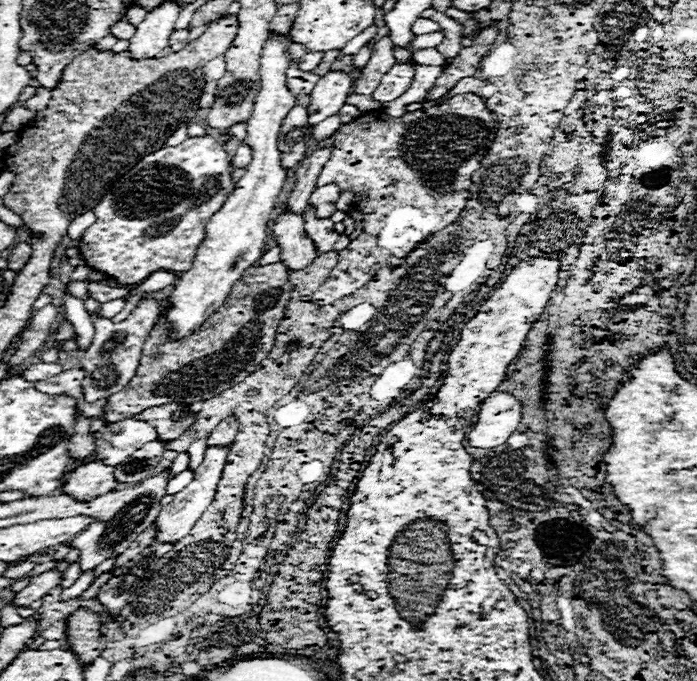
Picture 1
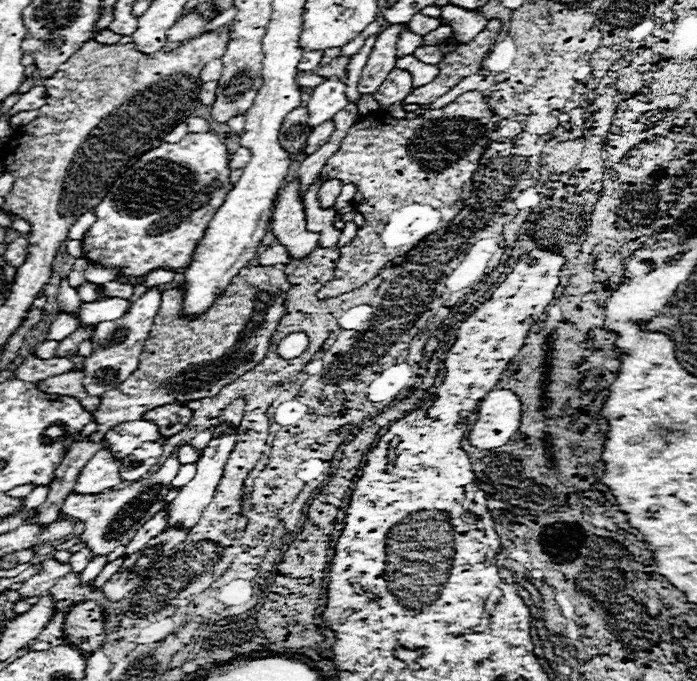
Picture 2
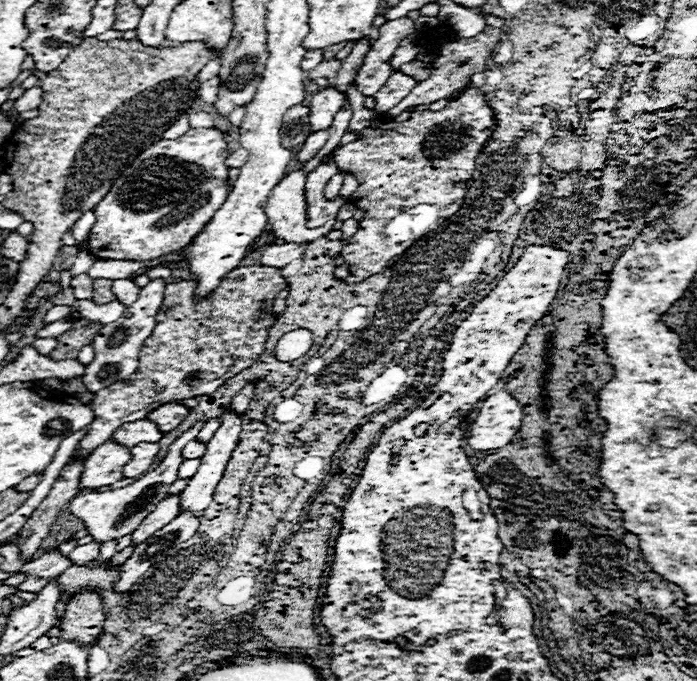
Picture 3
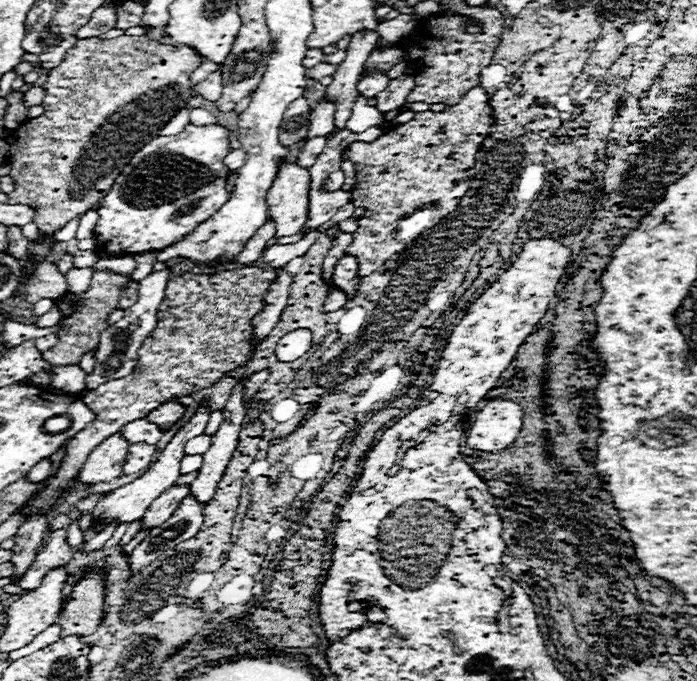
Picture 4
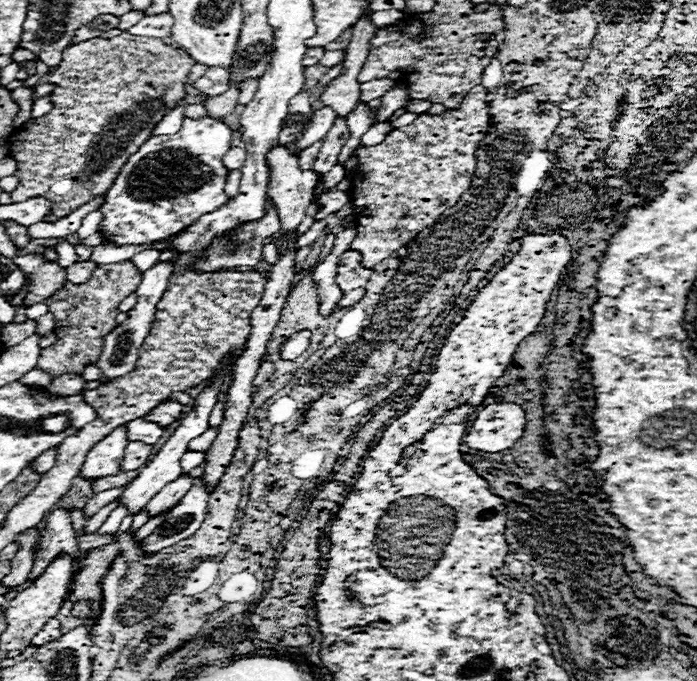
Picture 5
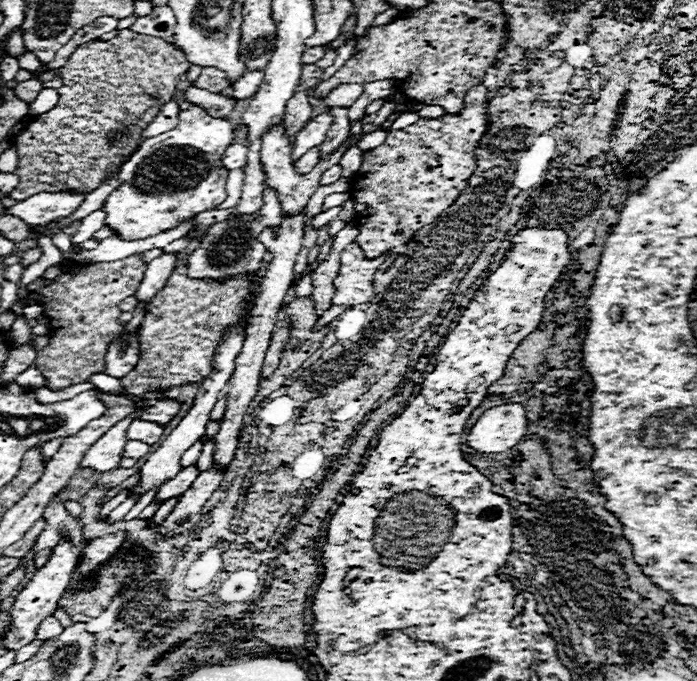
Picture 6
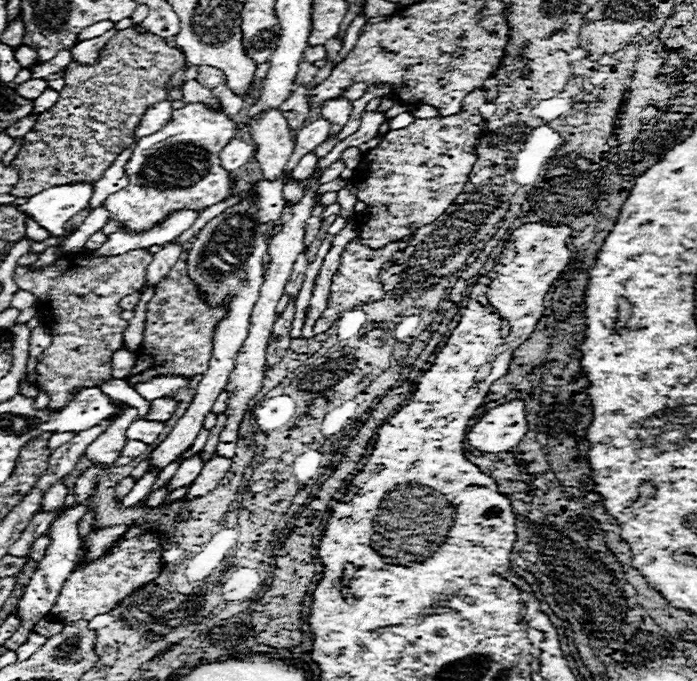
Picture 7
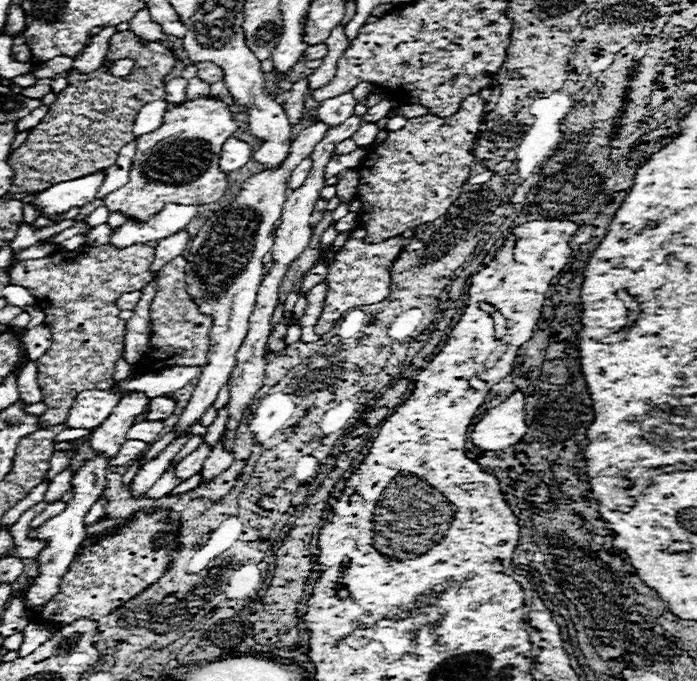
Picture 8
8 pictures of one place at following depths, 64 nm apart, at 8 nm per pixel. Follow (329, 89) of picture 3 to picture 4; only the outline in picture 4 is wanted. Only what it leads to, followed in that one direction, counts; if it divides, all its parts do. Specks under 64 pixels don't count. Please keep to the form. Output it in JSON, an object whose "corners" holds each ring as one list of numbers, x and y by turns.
{"corners":[[320,98,316,108,310,110,310,126,308,126,308,138,314,136,326,136,334,130,334,112,336,106,328,98]]}

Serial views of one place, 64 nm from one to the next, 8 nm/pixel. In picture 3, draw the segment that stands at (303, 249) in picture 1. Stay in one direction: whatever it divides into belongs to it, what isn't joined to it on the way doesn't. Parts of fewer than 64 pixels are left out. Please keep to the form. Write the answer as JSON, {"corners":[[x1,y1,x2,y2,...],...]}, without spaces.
{"corners":[[294,170,292,174,286,174,282,182,278,182,278,186,272,190,268,202,266,202,266,210,268,210,268,228,272,230,274,238,282,238,288,244,310,244,316,238,322,238,330,230,336,219,330,220,325,224,325,228,308,229,306,228,306,196,304,196,304,184,306,184,306,176,302,170]]}

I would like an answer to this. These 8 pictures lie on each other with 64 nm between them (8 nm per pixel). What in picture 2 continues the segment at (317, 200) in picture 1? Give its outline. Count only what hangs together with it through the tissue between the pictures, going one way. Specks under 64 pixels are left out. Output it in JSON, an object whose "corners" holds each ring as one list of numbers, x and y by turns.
{"corners":[[328,180,324,182,324,186,320,186,320,206,328,208,328,206,334,206,338,194,340,194,340,188,342,188,342,182,340,180]]}

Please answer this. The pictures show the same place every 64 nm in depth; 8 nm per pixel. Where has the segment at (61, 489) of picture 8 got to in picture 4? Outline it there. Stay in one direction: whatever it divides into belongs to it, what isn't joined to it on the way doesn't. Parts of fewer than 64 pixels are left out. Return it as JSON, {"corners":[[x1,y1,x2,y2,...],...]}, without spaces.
{"corners":[[56,514,50,522,50,534,46,538,46,548,44,552,40,552,36,556,36,560,30,564,26,578,22,578,22,582,18,582,18,586,22,586,24,590,34,590,36,586,40,586,42,578,58,568,58,566,66,566,72,558,72,550,66,544,66,528,68,528,70,520,64,514]]}

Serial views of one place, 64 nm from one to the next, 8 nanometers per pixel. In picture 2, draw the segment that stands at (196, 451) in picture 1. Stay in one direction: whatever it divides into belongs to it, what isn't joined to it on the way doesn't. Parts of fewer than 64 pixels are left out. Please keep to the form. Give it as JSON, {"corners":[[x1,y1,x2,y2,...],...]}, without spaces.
{"corners":[[208,428,208,430,204,430,204,432,200,432,200,434,196,434,196,438,192,438,192,442,190,442,190,446,194,448,194,450,198,450,198,452,202,452,206,446,208,446,208,442,212,440,212,432,214,432,214,428]]}

